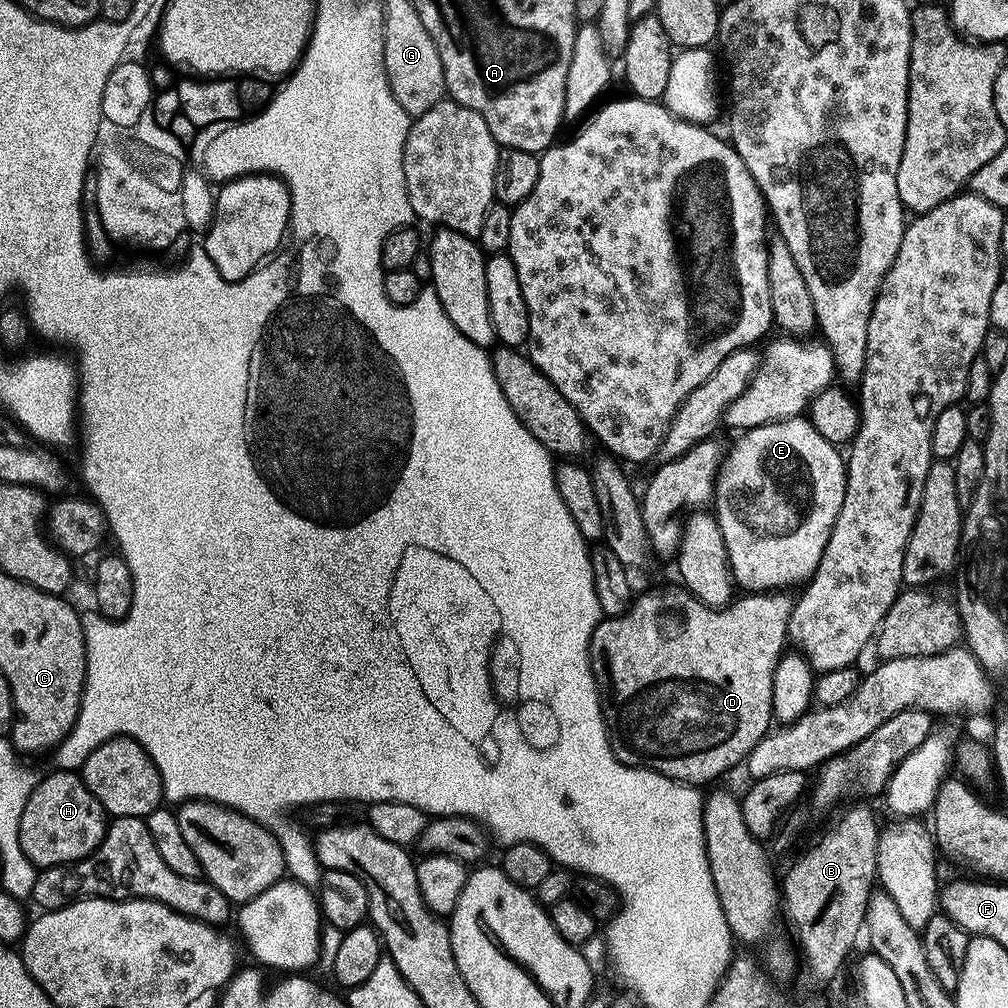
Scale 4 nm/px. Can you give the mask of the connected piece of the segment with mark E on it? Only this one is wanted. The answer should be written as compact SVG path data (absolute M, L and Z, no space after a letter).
M793 418L790 420L775 420L762 426L754 426L741 431L740 436L732 444L732 449L727 449L726 455L720 462L720 473L716 476L716 490L714 493L714 515L718 526L722 530L722 538L726 542L728 565L732 567L732 579L752 594L764 594L769 590L788 590L791 584L803 585L811 580L816 572L818 562L826 550L826 542L832 533L834 522L840 513L844 501L844 481L846 479L846 460L841 449L831 444L818 430L814 430L812 421L807 418Z

